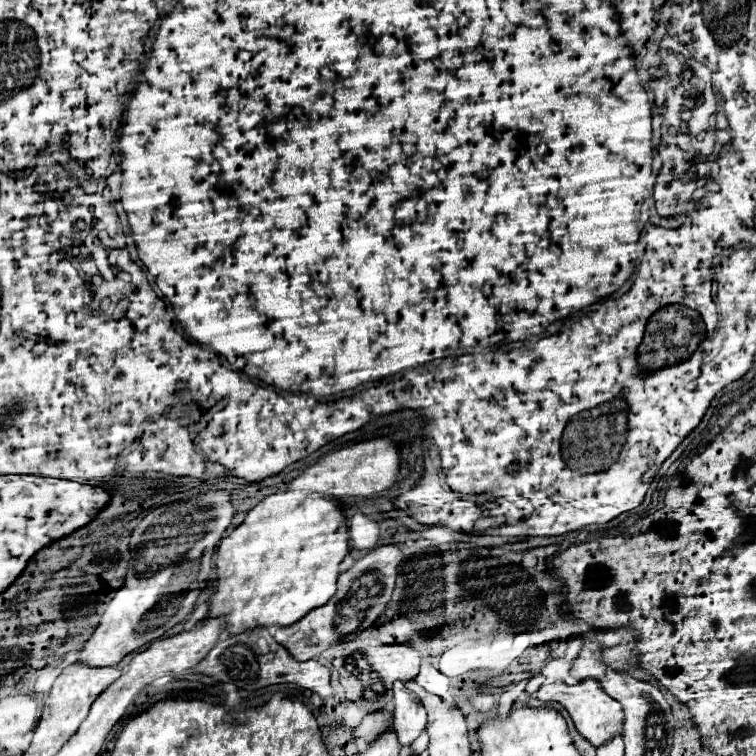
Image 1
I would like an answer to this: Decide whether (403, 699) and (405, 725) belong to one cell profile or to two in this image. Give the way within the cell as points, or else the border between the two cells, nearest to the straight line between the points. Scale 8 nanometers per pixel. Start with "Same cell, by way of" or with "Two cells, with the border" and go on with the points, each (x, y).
Same cell, by way of (407, 712)

